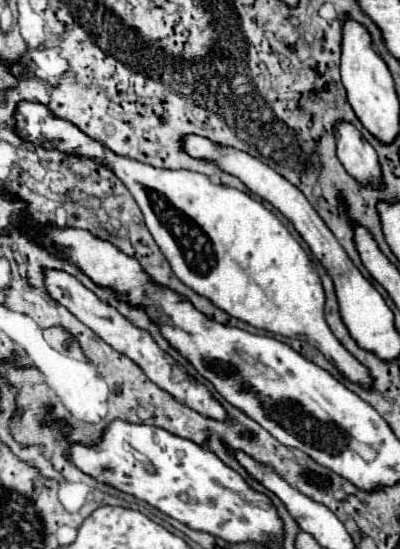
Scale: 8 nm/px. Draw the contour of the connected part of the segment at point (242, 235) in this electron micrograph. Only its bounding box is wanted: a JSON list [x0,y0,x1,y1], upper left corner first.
[16,102,368,384]

